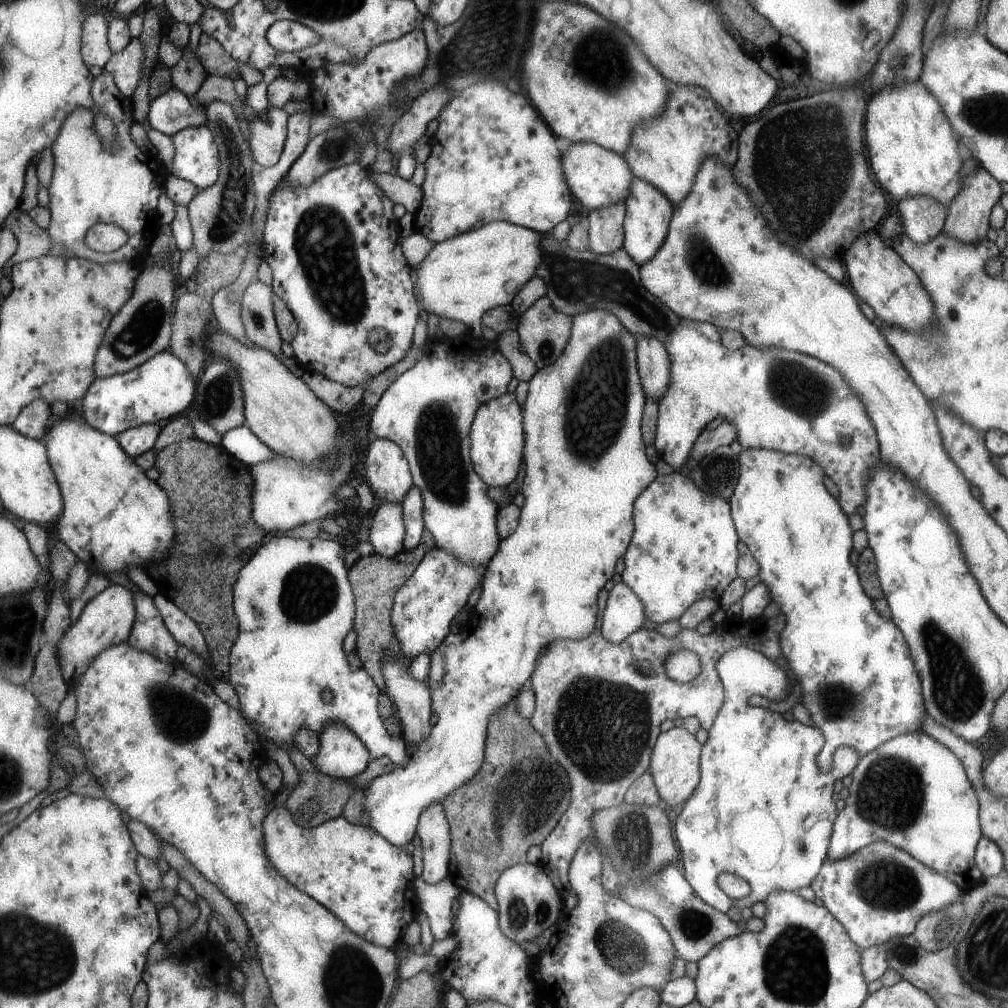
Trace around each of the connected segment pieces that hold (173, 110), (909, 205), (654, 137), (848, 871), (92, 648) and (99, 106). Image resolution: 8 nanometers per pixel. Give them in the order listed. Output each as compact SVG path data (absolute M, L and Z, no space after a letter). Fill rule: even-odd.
M169 86L150 103L146 121L149 129L172 136L184 128L206 124L206 114L201 106L195 109L182 91Z
M930 196L904 198L898 204L904 232L916 244L926 244L936 238L945 223L948 206L938 204Z
M671 84L670 99L664 114L660 114L650 124L640 124L634 130L630 147L624 154L624 160L630 165L630 170L637 178L642 178L650 184L654 184L660 192L664 192L673 206L678 206L693 188L694 180L697 178L698 170L708 158L716 158L720 164L734 166L738 160L739 134L730 126L730 122L722 114L722 110L714 102L714 98L704 88L684 88Z
M878 840L859 848L848 858L838 860L832 865L822 864L821 872L811 883L815 896L820 898L825 907L833 913L843 925L850 938L863 951L870 946L884 944L894 935L913 935L920 918L924 918L928 912L942 910L946 906L952 906L954 902L960 902L961 887L942 876L940 872L932 870L930 866L922 864L910 853L896 848L894 844L886 840Z
M112 583L108 590L99 594L86 606L78 624L72 624L60 646L60 664L65 679L73 685L80 676L84 676L90 668L90 664L102 654L106 648L114 644L122 644L130 636L133 630L134 620L137 620L137 608L134 604L133 592L122 586L122 584Z
M106 69L104 74L100 74L94 82L94 96L96 98L96 110L106 112L112 118L116 126L116 142L112 148L106 148L102 136L96 130L96 110L92 108L78 108L68 116L64 122L64 128L54 144L54 154L56 157L56 170L54 180L50 186L50 207L53 210L53 221L49 228L50 234L54 236L52 252L50 256L54 258L84 258L88 260L97 260L102 264L110 262L130 262L140 264L141 260L148 254L152 240L160 231L160 218L158 218L158 198L162 196L164 182L167 181L167 168L161 163L156 154L144 152L132 141L130 136L130 127L135 122L132 114L132 99L122 94L122 89L116 82L116 76ZM98 223L114 223L122 226L124 232L128 234L128 240L122 245L122 248L112 253L96 253L96 250L90 248L88 244L88 235L90 229Z

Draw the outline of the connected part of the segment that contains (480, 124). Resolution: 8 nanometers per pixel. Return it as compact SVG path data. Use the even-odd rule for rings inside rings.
M478 82L474 86L468 86L461 92L462 94L458 98L453 98L446 104L441 115L438 116L438 131L431 141L431 152L425 161L426 174L424 182L420 186L422 189L422 202L414 215L416 232L437 243L468 232L478 221L488 224L492 220L506 221L510 224L534 229L540 233L550 232L558 222L566 220L568 214L570 214L570 206L572 206L572 194L570 194L569 184L566 184L565 168L562 168L562 152L558 150L554 134L550 134L550 128L544 124L544 120L538 116L538 112L530 106L530 102L524 96L512 94L500 82Z

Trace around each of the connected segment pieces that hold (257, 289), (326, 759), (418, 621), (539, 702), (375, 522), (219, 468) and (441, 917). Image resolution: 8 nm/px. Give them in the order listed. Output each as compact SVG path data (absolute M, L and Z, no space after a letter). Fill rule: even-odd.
M256 279L250 281L240 300L240 318L249 343L275 355L282 353L277 320L272 312L272 288Z
M332 722L318 734L318 754L310 758L316 770L337 779L356 776L374 759L365 743L344 724Z
M436 546L425 554L414 574L402 584L394 597L392 622L396 640L402 648L408 663L418 654L432 654L450 634L450 624L454 616L469 602L469 596L478 588L487 570L478 570L462 564L456 556Z
M778 614L778 616L774 616L774 618L770 618L770 620L762 620L760 617L760 622L758 621L744 621L742 619L726 619L721 624L716 624L714 630L708 634L708 636L704 636L700 633L699 630L684 630L680 629L680 632L673 638L664 637L662 634L659 634L656 630L646 630L644 627L638 628L637 631L634 631L630 636L626 636L626 639L622 640L622 642L611 643L609 640L605 639L605 636L601 633L601 626L598 626L598 632L593 632L592 635L588 636L588 638L574 640L574 639L564 639L564 638L556 638L556 640L552 640L548 646L545 646L546 651L537 662L537 668L534 668L535 672L529 678L529 684L532 685L534 689L534 694L536 694L536 704L534 712L532 713L531 720L534 728L538 730L542 734L542 737L545 738L546 744L549 746L550 756L554 756L554 760L557 760L558 764L562 765L562 768L565 768L566 772L568 772L568 776L571 779L571 799L570 806L568 806L568 810L566 810L565 814L562 815L561 822L557 824L556 827L553 828L553 831L548 835L545 842L540 845L542 851L542 858L540 858L539 863L537 864L544 870L544 872L549 873L550 880L553 880L553 883L556 885L558 892L561 893L562 900L565 903L565 911L569 911L571 908L574 908L576 904L578 904L578 894L573 890L573 888L569 885L569 867L573 862L574 854L576 854L578 850L578 846L582 844L582 840L588 840L590 838L592 841L596 842L597 837L595 836L596 832L594 832L594 824L593 824L593 816L594 811L598 812L598 810L602 810L602 808L614 808L614 806L620 806L625 800L626 792L629 790L631 785L636 782L636 780L645 774L646 771L650 768L650 760L653 756L654 747L657 744L658 734L660 734L660 724L664 722L664 720L676 720L676 718L690 718L696 717L701 722L701 727L706 730L710 730L713 727L714 720L717 719L718 712L721 711L722 704L724 701L724 688L722 686L722 682L718 677L718 672L716 671L716 662L728 652L732 650L732 648L740 648L740 646L746 646L746 648L751 648L752 650L761 652L767 658L770 658L774 664L778 664L784 672L788 670L788 684L790 684L790 694L784 698L784 700L769 700L768 698L764 698L764 696L755 695L749 699L749 702L752 705L756 705L757 707L767 708L768 710L774 710L776 712L780 712L780 714L784 713L784 710L790 710L798 700L800 700L800 684L798 684L798 680L796 680L796 676L792 674L792 670L790 670L790 666L786 664L786 660L784 660L784 656L782 656L782 652L780 652L780 646L778 646L778 640L780 640L780 632L784 630L784 616L782 614ZM678 650L692 650L694 654L698 654L698 658L700 658L701 668L700 674L691 680L690 682L684 684L678 684L678 682L674 682L674 680L670 680L668 674L666 674L666 658L670 656L670 654L676 654Z
M383 502L373 515L369 543L372 544L377 555L392 558L404 549L404 538L403 505Z
M196 436L178 442L176 445L164 447L157 452L156 468L162 472L157 480L165 489L170 500L170 512L174 512L174 546L172 556L150 560L142 568L155 582L158 593L164 594L172 600L178 608L184 611L200 628L204 634L210 650L210 662L214 669L226 669L229 666L230 651L236 642L241 628L238 624L237 614L233 608L233 588L237 582L242 567L246 564L243 556L247 550L252 553L260 546L266 536L264 528L260 528L254 518L250 518L253 507L254 478L250 476L249 466L238 461L222 444L211 445L198 439ZM204 542L220 542L220 546L202 546Z
M418 876L414 884L418 904L427 914L431 926L431 932L435 940L448 938L452 931L452 900L462 891L449 876L442 882L429 885Z

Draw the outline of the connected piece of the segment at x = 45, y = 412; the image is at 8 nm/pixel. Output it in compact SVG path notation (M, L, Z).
M38 399L22 411L20 418L13 426L24 436L43 441L48 436L48 431L55 420L56 416L52 413L52 406L46 400Z

